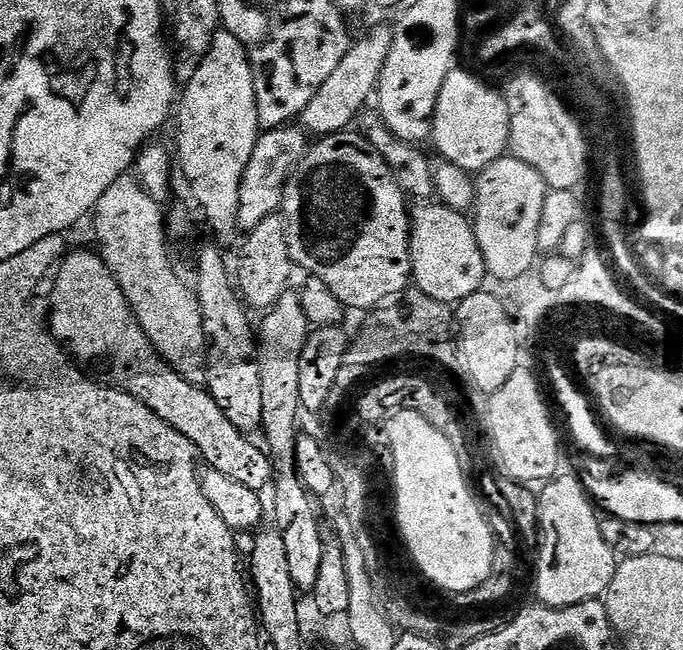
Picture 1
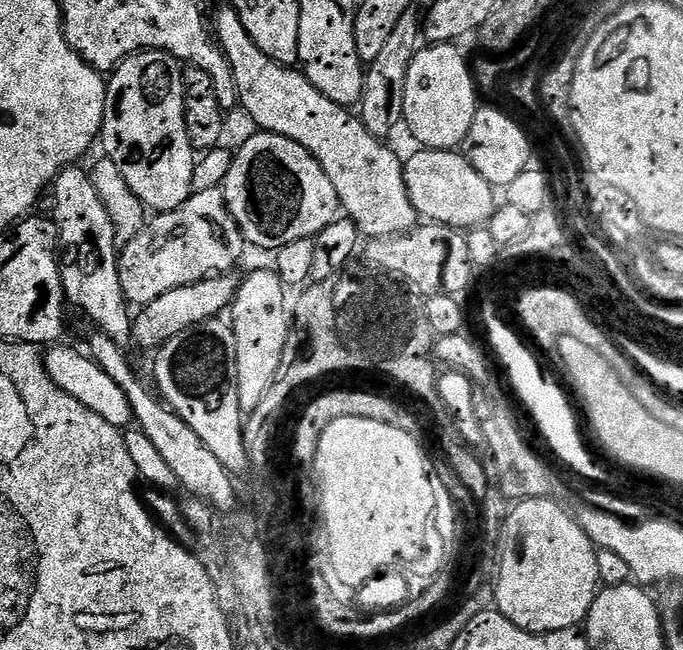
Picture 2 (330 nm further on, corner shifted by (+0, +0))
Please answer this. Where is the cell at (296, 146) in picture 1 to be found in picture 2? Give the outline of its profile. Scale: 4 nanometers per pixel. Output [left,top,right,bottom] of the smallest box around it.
[119,188,246,306]

